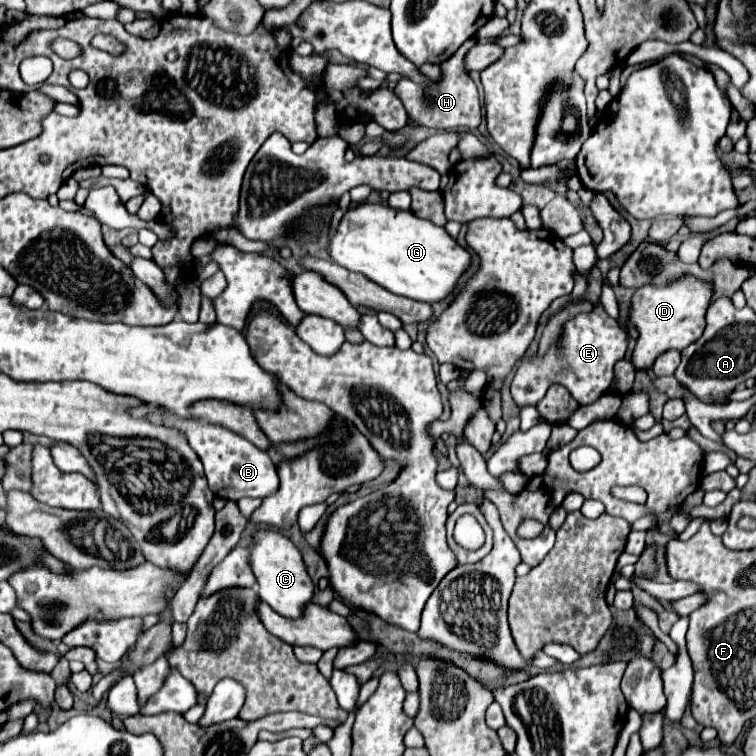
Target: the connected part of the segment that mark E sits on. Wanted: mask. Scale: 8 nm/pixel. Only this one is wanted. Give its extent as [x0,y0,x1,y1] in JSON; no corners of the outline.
[512,303,628,407]

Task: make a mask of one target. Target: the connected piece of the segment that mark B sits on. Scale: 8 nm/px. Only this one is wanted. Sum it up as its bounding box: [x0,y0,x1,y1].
[128,403,280,501]

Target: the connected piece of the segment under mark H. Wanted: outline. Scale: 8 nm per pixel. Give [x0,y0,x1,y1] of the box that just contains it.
[396,39,482,129]

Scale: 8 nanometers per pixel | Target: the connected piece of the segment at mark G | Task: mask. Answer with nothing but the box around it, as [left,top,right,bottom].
[326,203,470,303]

